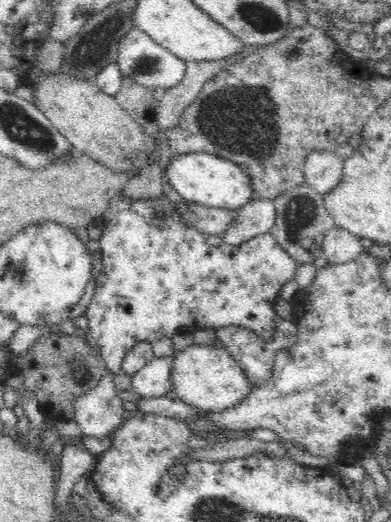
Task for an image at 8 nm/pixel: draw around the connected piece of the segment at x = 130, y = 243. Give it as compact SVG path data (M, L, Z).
M125 194L115 196L93 225L101 229L102 267L101 273L96 275L95 293L86 314L90 329L88 339L98 345L100 356L113 375L122 370L123 358L138 341L152 342L172 338L175 333L208 327L218 330L231 325L250 329L266 341L274 338L279 318L275 311L278 295L285 283L294 279L299 263L278 244L270 231L239 246L224 241L219 246L211 246L205 240L206 234L183 222L179 210L165 194L140 200L131 200Z

